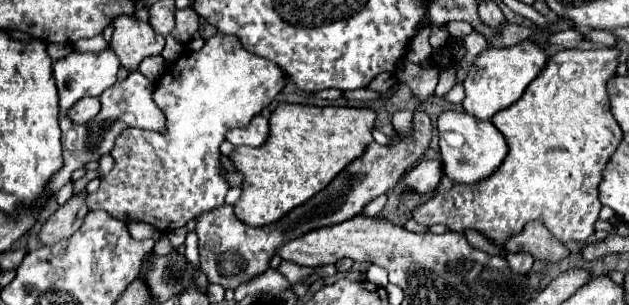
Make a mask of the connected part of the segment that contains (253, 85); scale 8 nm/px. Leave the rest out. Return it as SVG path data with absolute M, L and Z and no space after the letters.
M217 34L209 38L199 52L187 52L171 64L163 78L155 84L155 104L165 114L165 130L141 130L127 128L119 134L111 156L115 158L113 170L101 178L101 186L95 194L85 198L89 210L105 210L109 216L119 218L121 222L145 222L157 230L175 230L195 220L201 212L221 206L229 186L219 176L219 146L225 140L225 132L231 128L243 128L259 114L283 88L287 76L275 62L267 62L241 48L235 36Z

